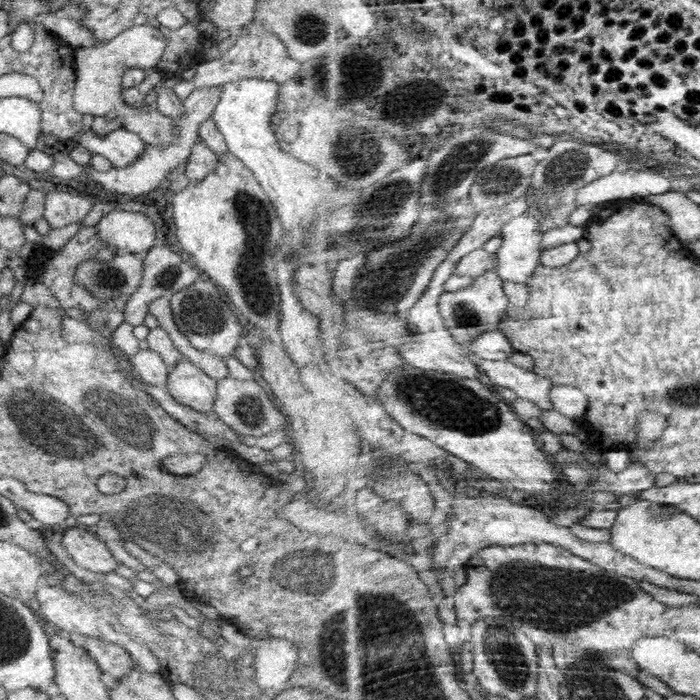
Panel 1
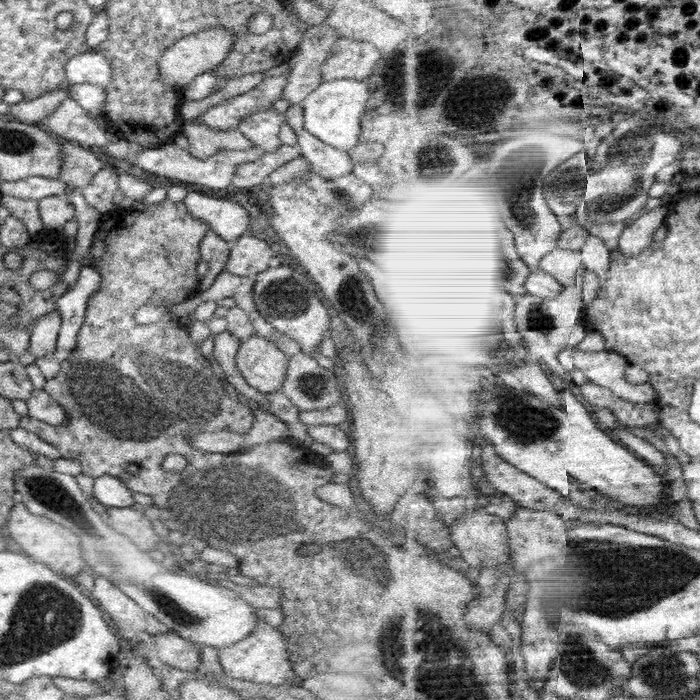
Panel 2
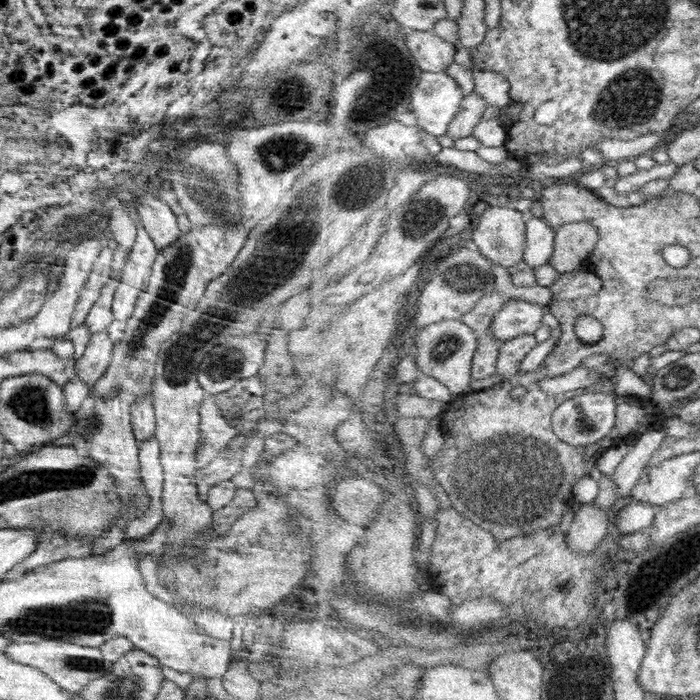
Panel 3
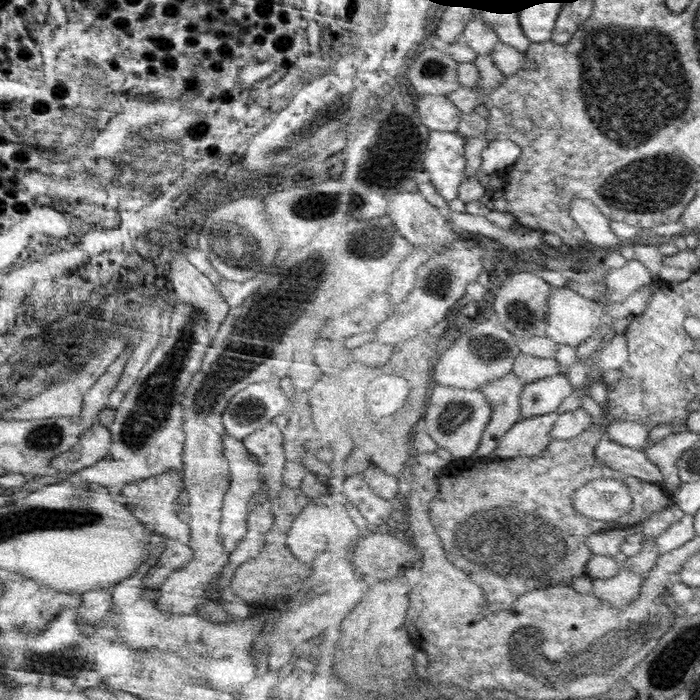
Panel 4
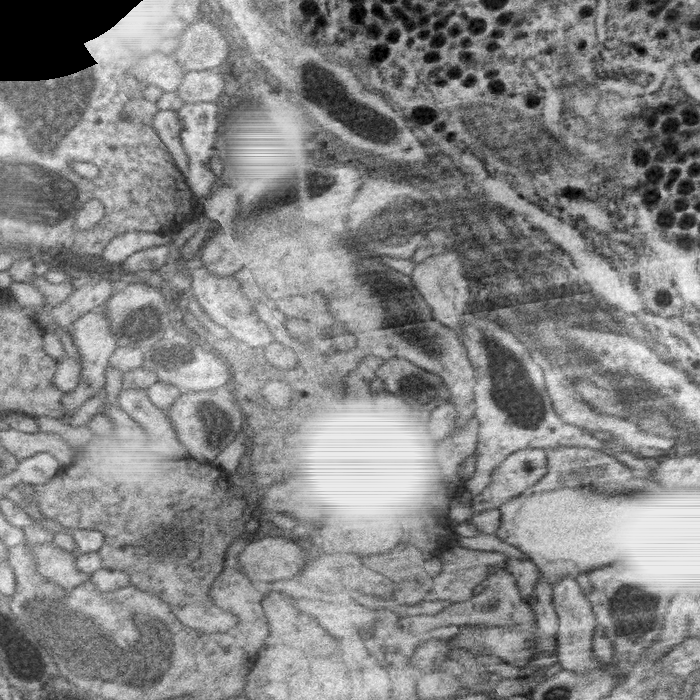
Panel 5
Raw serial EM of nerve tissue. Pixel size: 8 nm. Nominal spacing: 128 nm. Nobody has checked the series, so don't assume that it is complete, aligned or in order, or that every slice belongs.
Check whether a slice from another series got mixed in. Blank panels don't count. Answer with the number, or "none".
none

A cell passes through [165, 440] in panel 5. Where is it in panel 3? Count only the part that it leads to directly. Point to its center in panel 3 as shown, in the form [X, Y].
[516, 318]

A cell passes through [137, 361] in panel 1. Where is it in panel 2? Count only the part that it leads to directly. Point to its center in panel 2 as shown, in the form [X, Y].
[227, 345]

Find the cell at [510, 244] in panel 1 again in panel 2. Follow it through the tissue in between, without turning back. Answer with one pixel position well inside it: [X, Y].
[596, 255]

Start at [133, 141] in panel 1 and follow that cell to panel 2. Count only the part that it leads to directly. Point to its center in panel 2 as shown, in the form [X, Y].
[204, 142]

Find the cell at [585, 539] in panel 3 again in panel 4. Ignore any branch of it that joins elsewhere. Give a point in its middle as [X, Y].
[617, 592]

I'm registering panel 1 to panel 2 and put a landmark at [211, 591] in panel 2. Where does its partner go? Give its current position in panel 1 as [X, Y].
[154, 610]

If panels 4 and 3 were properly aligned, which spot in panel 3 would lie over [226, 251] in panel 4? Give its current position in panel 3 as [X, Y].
[211, 212]

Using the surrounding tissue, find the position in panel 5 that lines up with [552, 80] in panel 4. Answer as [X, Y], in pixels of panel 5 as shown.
[99, 50]

